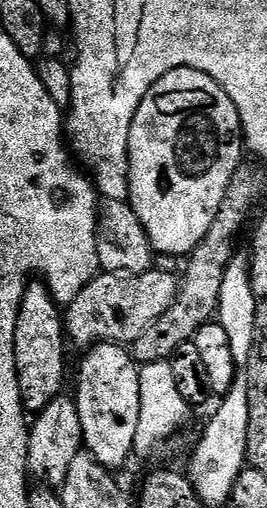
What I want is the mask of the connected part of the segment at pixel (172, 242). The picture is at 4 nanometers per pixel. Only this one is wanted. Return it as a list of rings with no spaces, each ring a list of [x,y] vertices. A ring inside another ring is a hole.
[[[175,69],[162,75],[162,79],[150,87],[130,127],[128,201],[157,254],[169,253],[172,257],[183,258],[206,239],[206,231],[210,231],[222,207],[232,176],[245,157],[244,130],[238,111],[230,95],[226,95],[210,75],[193,69]]]

